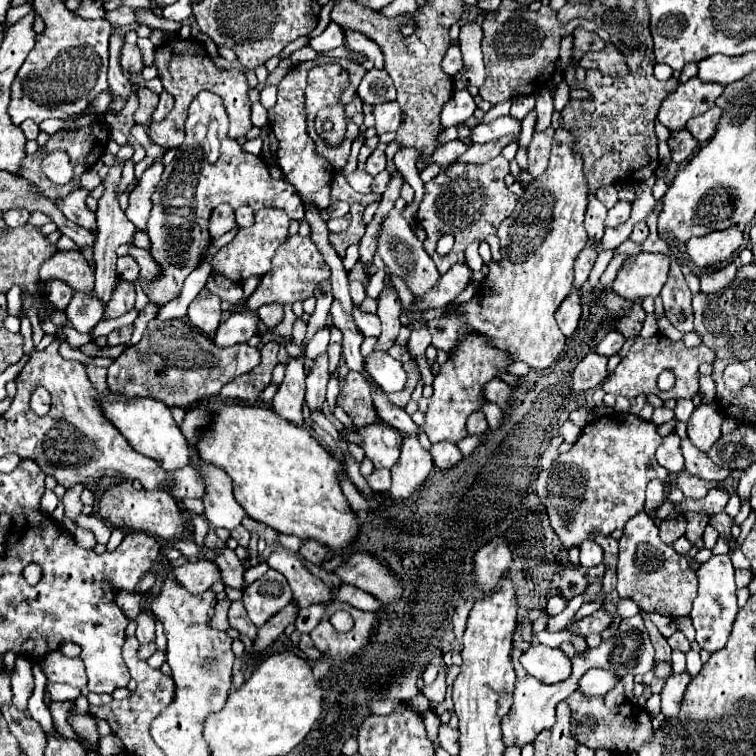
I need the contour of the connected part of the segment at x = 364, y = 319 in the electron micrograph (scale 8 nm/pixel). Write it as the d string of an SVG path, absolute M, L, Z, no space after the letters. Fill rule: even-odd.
M355 306L351 316L355 318L355 326L359 326L363 336L379 336L381 334L381 322L379 322L377 314L367 314L367 312L359 310L359 306Z

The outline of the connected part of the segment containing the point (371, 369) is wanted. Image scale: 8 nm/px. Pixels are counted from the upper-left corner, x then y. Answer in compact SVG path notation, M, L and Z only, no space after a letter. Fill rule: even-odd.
M373 350L369 356L365 356L365 372L385 392L401 390L405 384L405 378L407 378L401 362L383 350Z

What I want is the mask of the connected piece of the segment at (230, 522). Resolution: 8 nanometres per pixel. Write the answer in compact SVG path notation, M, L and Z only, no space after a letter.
M191 450L193 466L199 468L207 480L207 494L203 496L205 518L215 528L227 528L227 530L237 528L245 514L243 514L243 508L233 498L231 478L227 478L227 474L223 474L223 470L201 462L195 454L197 452Z

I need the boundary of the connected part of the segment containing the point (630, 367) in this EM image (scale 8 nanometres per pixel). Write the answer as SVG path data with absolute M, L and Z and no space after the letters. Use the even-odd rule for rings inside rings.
M655 334L651 338L641 338L639 336L633 342L633 346L629 348L629 354L615 368L615 372L611 372L605 378L603 390L611 392L615 396L625 396L629 400L637 398L639 394L647 394L647 396L655 394L655 396L659 396L663 400L667 400L667 398L677 398L677 400L679 398L689 398L691 400L697 394L697 390L699 390L699 366L703 362L713 362L713 360L715 360L715 352L711 348L707 348L705 344L697 346L697 348L687 348L683 344L683 340L673 342L667 336L663 336L663 334ZM665 368L671 368L677 374L677 384L669 392L661 392L657 388L657 376Z

